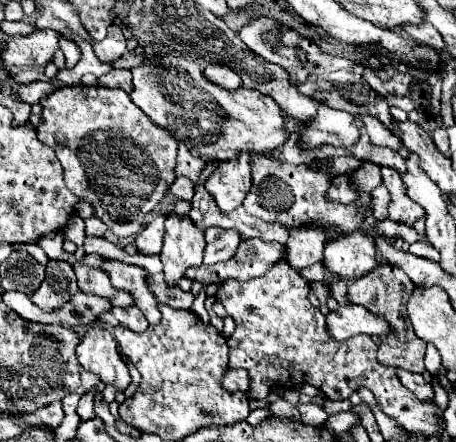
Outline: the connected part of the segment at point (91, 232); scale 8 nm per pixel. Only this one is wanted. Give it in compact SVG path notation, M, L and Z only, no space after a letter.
M95 216L85 220L85 234L87 236L103 236L107 230L107 226L103 226L103 222L99 222Z

